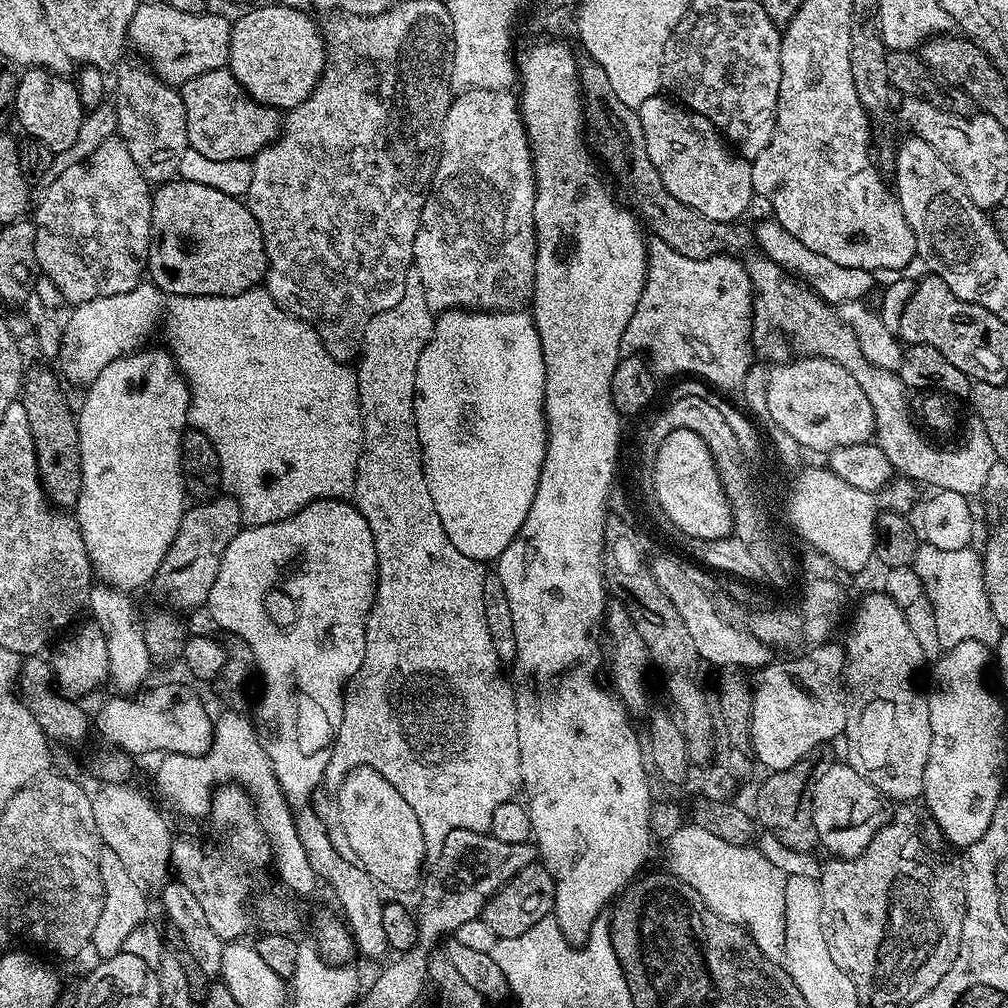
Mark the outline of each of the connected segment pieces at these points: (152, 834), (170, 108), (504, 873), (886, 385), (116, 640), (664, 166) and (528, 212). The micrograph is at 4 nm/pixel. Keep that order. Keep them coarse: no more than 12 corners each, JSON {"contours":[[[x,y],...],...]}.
{"contours":[[[128,782],[100,786],[101,843],[154,896],[172,878],[174,835]],[[143,63],[119,65],[119,139],[156,186],[189,148],[180,93]],[[459,828],[420,887],[417,937],[455,933],[538,853]],[[895,371],[856,372],[875,443],[901,477],[963,496],[982,488],[968,451],[941,454],[916,440]],[[96,586],[86,605],[105,635],[107,679],[139,693],[154,668],[127,591]],[[664,94],[638,109],[666,190],[706,220],[739,221],[752,165]],[[511,91],[455,97],[414,238],[433,314],[532,299]]]}

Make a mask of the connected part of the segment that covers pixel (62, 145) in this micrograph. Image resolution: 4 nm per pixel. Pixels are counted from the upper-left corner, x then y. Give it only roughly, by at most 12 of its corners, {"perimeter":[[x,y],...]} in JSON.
{"perimeter":[[30,68],[16,81],[15,123],[67,150],[86,115],[68,76]]}

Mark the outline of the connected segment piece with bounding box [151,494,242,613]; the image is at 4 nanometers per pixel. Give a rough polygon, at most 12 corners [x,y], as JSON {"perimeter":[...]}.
{"perimeter":[[231,495],[193,503],[151,587],[207,605],[241,527]]}

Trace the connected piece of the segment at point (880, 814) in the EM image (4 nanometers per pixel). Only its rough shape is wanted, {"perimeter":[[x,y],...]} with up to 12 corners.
{"perimeter":[[832,764],[810,784],[817,841],[862,854],[893,805],[858,770]]}

